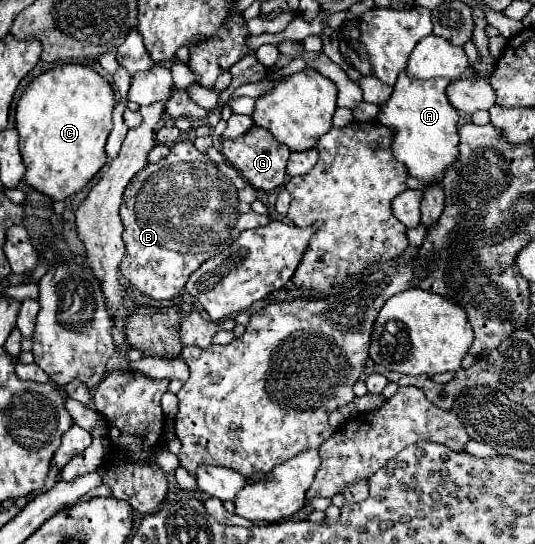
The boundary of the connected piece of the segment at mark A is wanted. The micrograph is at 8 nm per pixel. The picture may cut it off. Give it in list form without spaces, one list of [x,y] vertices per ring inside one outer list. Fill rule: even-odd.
[[[405,71],[399,73],[397,83],[393,85],[391,97],[379,107],[379,123],[393,127],[393,155],[397,161],[405,163],[409,169],[409,175],[423,179],[425,183],[431,181],[431,177],[443,179],[443,169],[451,161],[455,161],[457,143],[457,121],[459,115],[453,109],[453,105],[447,101],[445,89],[449,81],[447,79],[413,79]]]

